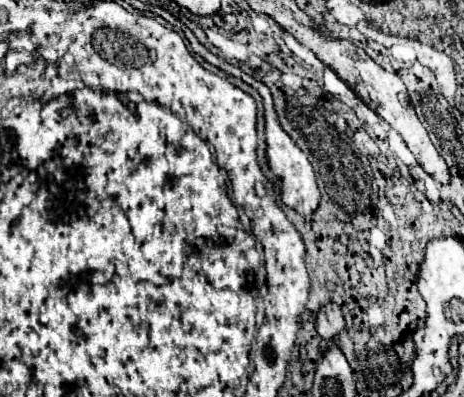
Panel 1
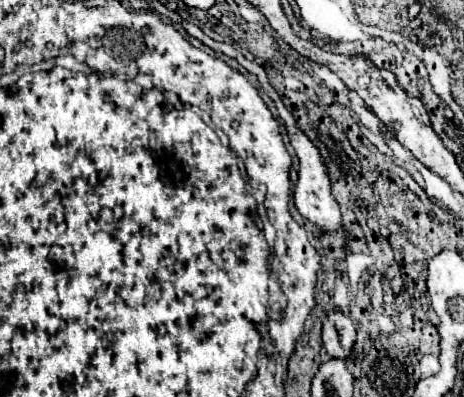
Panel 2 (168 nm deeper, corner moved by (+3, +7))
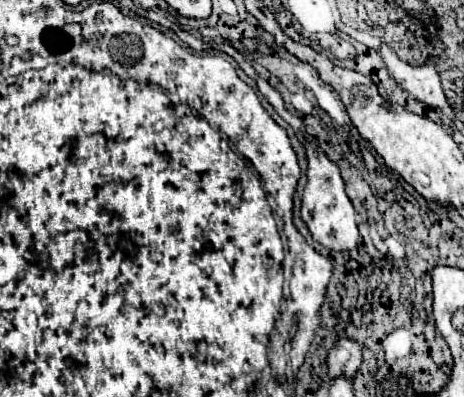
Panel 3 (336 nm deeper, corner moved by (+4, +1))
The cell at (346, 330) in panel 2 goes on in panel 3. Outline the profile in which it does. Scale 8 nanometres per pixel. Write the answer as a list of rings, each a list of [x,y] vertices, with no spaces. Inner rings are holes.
[[[340,338],[330,350],[328,350],[328,376],[338,378],[346,376],[352,378],[362,364],[362,348],[352,338]]]

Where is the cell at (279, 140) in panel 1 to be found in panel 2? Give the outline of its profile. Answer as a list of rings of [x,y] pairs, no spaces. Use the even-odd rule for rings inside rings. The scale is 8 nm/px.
[[[175,16],[175,22],[179,22],[179,24],[183,26],[183,30],[185,30],[189,36],[197,38],[199,42],[203,42],[205,46],[209,46],[209,48],[213,48],[213,50],[217,50],[217,52],[223,52],[223,54],[227,54],[227,56],[233,56],[233,58],[235,58],[243,68],[247,68],[251,74],[255,74],[255,76],[259,78],[259,84],[263,86],[265,94],[267,94],[269,98],[273,98],[273,102],[275,102],[275,106],[277,106],[277,112],[279,112],[281,120],[285,122],[285,128],[287,128],[289,138],[291,138],[291,144],[293,144],[293,148],[295,148],[295,152],[297,152],[297,158],[299,158],[299,182],[297,182],[295,192],[293,192],[295,208],[299,210],[299,214],[301,214],[303,218],[307,218],[309,222],[313,222],[315,226],[319,226],[323,232],[335,232],[335,230],[341,226],[341,208],[339,208],[339,204],[335,202],[335,198],[333,198],[333,194],[331,194],[331,180],[329,180],[327,166],[323,164],[321,154],[319,154],[319,150],[313,146],[313,142],[311,142],[311,140],[309,140],[309,138],[299,130],[297,120],[293,118],[293,114],[283,106],[281,96],[277,94],[277,90],[267,82],[267,74],[265,74],[263,66],[259,66],[259,64],[255,64],[255,62],[247,60],[247,58],[245,58],[241,52],[237,52],[233,46],[223,44],[223,42],[215,42],[215,40],[213,40],[213,38],[209,38],[209,36],[207,36],[199,26],[195,26],[195,24],[191,24],[191,22],[185,22],[185,20],[181,20],[179,16]]]

